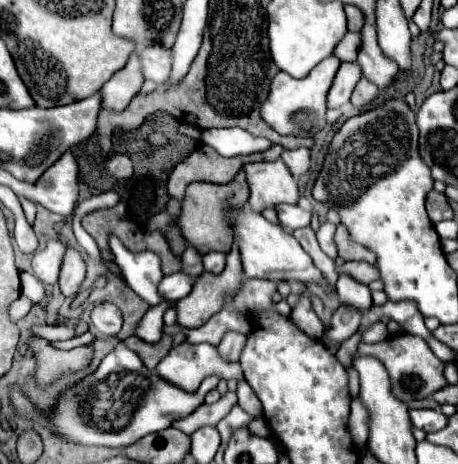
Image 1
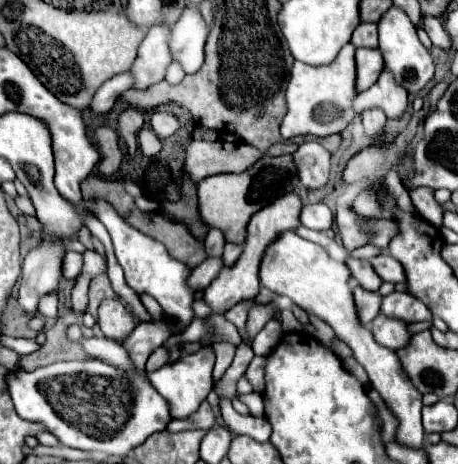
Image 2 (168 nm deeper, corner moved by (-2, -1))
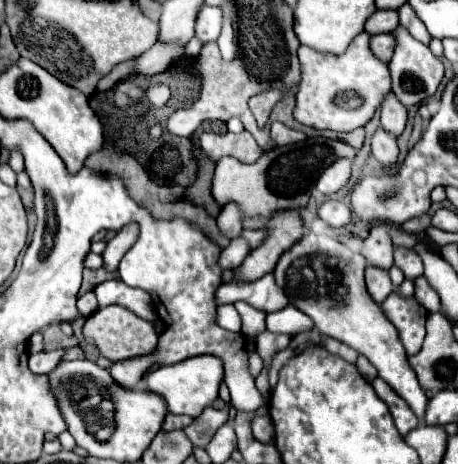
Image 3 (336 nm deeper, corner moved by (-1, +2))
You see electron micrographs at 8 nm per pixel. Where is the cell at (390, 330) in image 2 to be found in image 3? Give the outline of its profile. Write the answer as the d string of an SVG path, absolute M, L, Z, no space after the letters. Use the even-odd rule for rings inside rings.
M392 292L382 302L382 310L398 328L400 340L402 340L408 356L418 354L422 348L424 336L426 336L424 324L426 324L428 312L418 304L418 300L414 296L404 298L398 292Z

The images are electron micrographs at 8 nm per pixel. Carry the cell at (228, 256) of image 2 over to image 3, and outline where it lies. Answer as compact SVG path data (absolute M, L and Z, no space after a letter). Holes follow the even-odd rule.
M244 230L242 236L246 236L246 240L250 240L252 248L258 248L266 240L268 230Z

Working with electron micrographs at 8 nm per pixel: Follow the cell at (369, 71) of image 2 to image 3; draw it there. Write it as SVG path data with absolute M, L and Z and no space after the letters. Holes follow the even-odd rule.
M392 32L372 36L372 48L374 48L374 52L376 52L376 56L380 60L388 62L392 58L392 54L394 54L394 46L396 46L396 38L394 38Z

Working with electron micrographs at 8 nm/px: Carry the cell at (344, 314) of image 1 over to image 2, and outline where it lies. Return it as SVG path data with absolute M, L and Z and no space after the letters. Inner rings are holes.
M353 287L353 299L355 299L355 309L359 315L359 323L365 325L367 321L373 321L379 315L379 307L381 307L381 295L379 293L371 293L371 291L363 291L361 287Z

